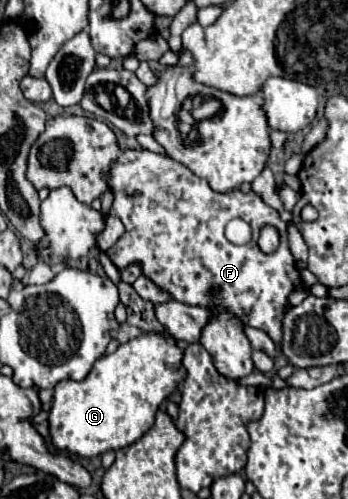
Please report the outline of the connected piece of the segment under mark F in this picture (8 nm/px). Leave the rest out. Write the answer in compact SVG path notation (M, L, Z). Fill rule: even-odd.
M147 149L123 151L115 163L115 169L109 173L109 187L115 191L113 215L119 217L125 225L125 233L107 251L117 269L125 269L129 263L139 261L143 275L155 281L155 285L163 285L163 289L167 289L175 301L209 307L221 313L227 311L243 323L255 329L263 329L273 339L273 343L281 341L281 319L285 313L287 297L291 291L301 287L301 277L295 267L295 259L291 261L287 223L281 221L275 209L265 205L261 197L255 197L255 193L243 193L239 189L235 189L235 193L215 193L207 181L195 177L185 165ZM235 217L245 219L253 229L253 239L247 245L233 245L225 237L225 225ZM265 225L271 225L279 231L279 247L269 255L263 253L257 245L259 231Z

